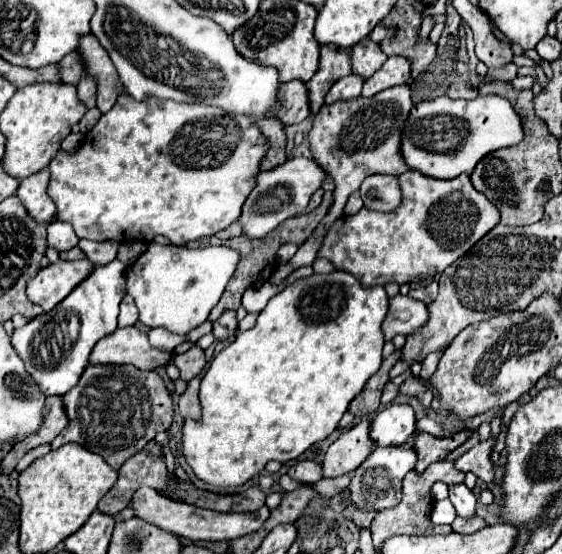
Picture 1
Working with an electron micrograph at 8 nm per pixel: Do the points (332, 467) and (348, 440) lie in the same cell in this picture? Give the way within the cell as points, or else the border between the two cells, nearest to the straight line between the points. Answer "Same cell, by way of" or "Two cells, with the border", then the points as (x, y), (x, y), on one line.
Same cell, by way of (337, 454)

